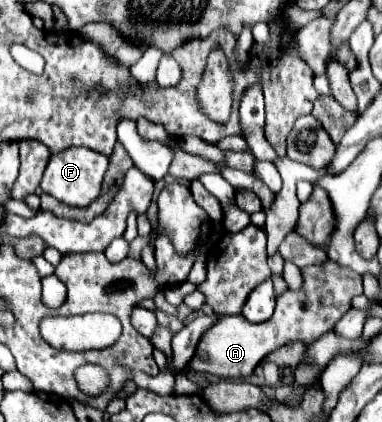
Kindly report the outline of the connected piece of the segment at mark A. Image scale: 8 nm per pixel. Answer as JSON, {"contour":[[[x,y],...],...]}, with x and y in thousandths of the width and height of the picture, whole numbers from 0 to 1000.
{"contour":[[[864,616],[848,630],[806,630],[791,640],[796,678],[780,692],[749,687],[728,701],[723,735],[707,758],[654,768],[628,744],[576,749],[524,801],[513,839],[497,853],[497,877],[524,886],[555,886],[571,896],[639,896],[654,891],[675,858],[764,806],[817,810],[853,782],[864,782],[890,749],[916,730],[916,711],[948,697],[948,654],[916,635],[890,635]]]}

